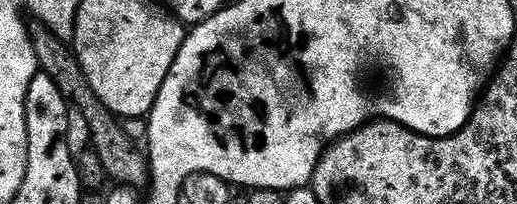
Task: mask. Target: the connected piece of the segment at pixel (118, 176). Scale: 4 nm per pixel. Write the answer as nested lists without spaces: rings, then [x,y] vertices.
[[[30,21],[28,28],[40,73],[51,76],[51,80],[55,80],[55,85],[58,86],[59,92],[63,92],[67,101],[79,112],[83,112],[83,116],[87,116],[87,124],[93,137],[91,149],[99,156],[99,160],[103,160],[103,168],[107,168],[110,179],[125,188],[144,187],[150,181],[150,176],[149,164],[142,147],[127,136],[117,115],[112,114],[97,99],[72,45],[58,39],[42,22]]]

